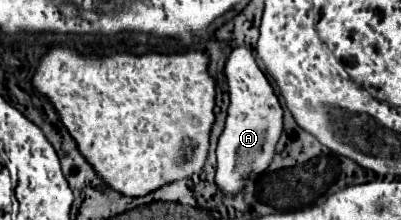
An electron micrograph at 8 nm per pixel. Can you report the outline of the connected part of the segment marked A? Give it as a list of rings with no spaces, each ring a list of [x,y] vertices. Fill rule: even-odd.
[[[238,47],[230,53],[224,69],[230,93],[230,107],[226,127],[220,135],[216,155],[216,185],[224,193],[238,193],[245,187],[247,179],[255,179],[268,169],[274,157],[274,145],[282,133],[282,107],[274,95],[262,69],[256,65],[254,55],[246,47]]]

